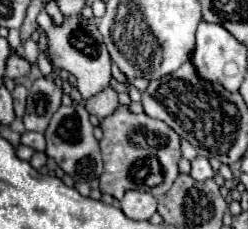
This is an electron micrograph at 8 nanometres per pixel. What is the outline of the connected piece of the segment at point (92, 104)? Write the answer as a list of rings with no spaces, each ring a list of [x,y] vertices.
[[[105,87],[105,91],[99,91],[97,95],[93,95],[93,99],[87,101],[87,111],[97,115],[99,119],[111,115],[117,109],[117,93],[113,87]]]

